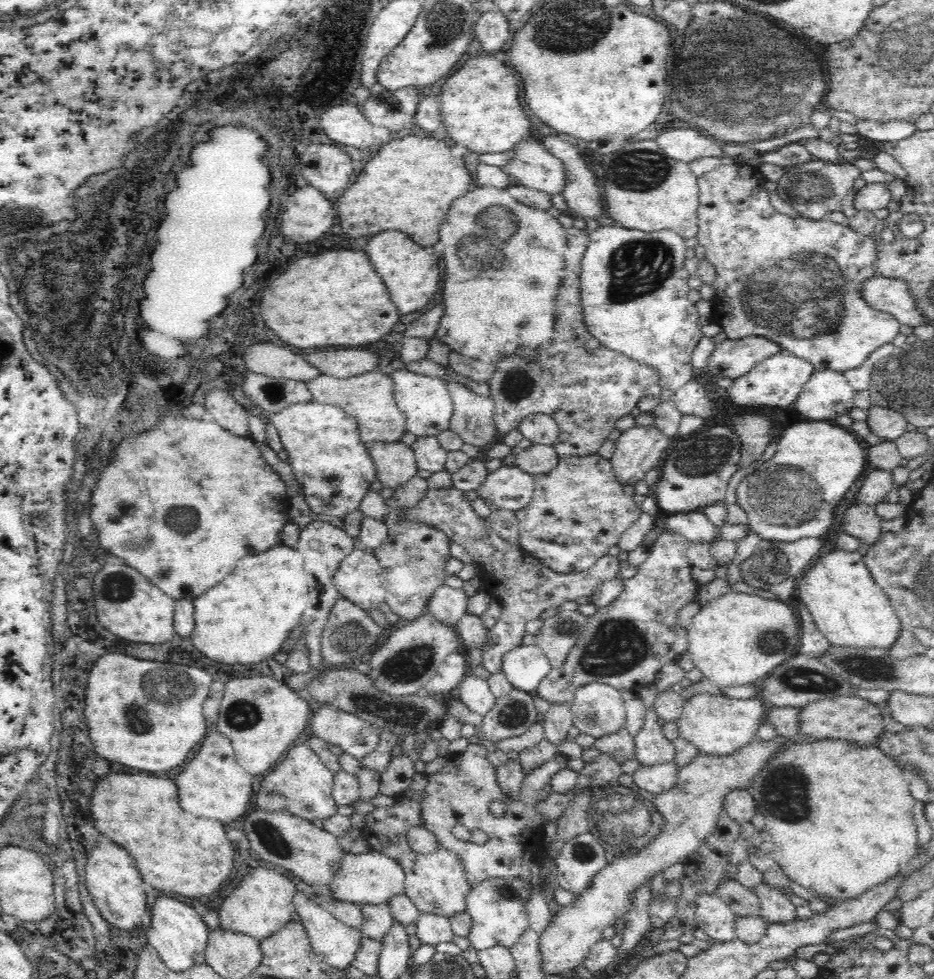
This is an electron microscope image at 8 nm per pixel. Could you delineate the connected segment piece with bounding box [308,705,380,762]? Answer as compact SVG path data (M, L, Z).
M324 705L310 715L308 723L314 737L330 745L340 746L344 754L350 754L360 762L378 748L378 726L351 712Z

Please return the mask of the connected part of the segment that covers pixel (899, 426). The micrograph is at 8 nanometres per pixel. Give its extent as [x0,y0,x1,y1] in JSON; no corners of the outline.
[867,405,906,441]

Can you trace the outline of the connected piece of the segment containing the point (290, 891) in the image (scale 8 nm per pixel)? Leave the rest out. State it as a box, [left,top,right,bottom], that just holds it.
[220,864,297,942]

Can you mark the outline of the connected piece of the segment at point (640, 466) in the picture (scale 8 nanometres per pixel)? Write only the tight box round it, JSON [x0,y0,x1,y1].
[610,425,674,486]

